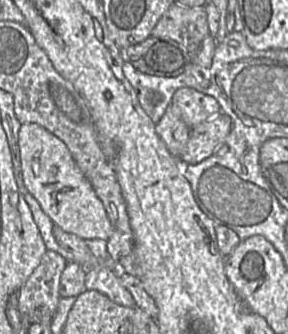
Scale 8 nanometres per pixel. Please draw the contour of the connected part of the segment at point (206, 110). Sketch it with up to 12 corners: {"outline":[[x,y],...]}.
{"outline":[[190,87],[176,90],[177,106],[190,128],[221,112],[214,97]]}

